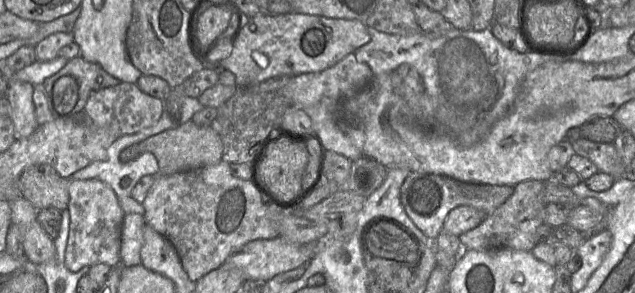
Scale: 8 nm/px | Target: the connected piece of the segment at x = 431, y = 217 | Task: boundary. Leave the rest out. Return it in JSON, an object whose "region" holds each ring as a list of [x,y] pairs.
{"region":[[[411,172],[402,184],[400,199],[416,227],[429,239],[436,239],[452,209],[458,206],[471,206],[486,217],[505,203],[513,192],[514,186],[511,185],[464,183],[439,174]]]}

